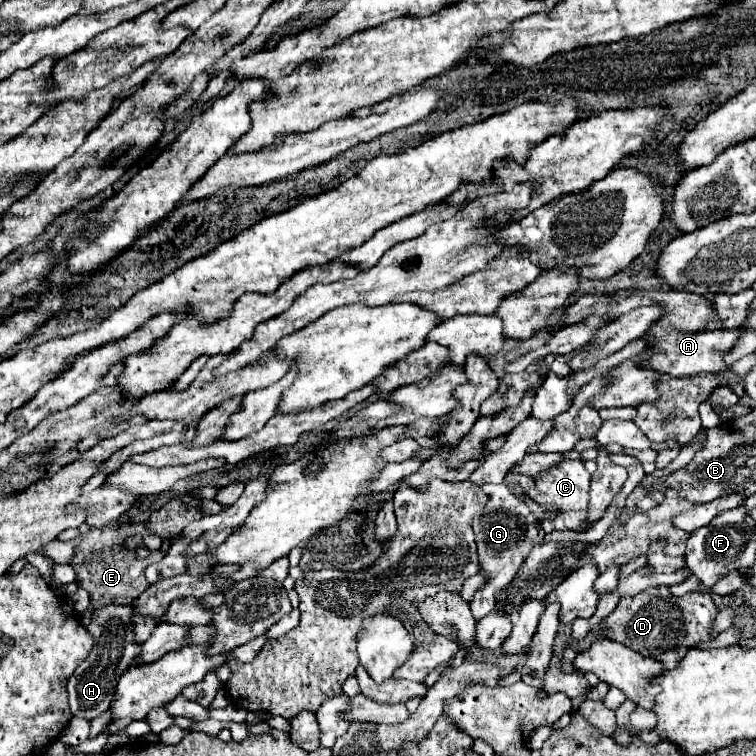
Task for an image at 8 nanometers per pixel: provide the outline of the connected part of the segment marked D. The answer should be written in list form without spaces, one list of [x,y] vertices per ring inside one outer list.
[[[666,585],[652,587],[636,597],[624,597],[616,609],[602,621],[598,637],[610,639],[614,643],[626,645],[628,649],[642,653],[644,657],[656,659],[664,669],[676,669],[682,657],[698,643],[712,641],[714,619],[718,609],[708,593],[686,593],[684,597],[674,597]]]

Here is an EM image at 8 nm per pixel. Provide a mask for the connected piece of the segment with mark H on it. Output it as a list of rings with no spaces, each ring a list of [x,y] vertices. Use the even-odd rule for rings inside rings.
[[[104,605],[100,609],[94,609],[90,625],[86,627],[86,631],[94,639],[94,649],[90,651],[86,661],[82,661],[76,667],[66,685],[70,711],[74,717],[84,717],[90,721],[102,715],[114,699],[114,691],[122,673],[138,665],[136,659],[140,657],[142,643],[134,639],[134,623],[132,623],[134,615],[136,613],[132,605]]]

